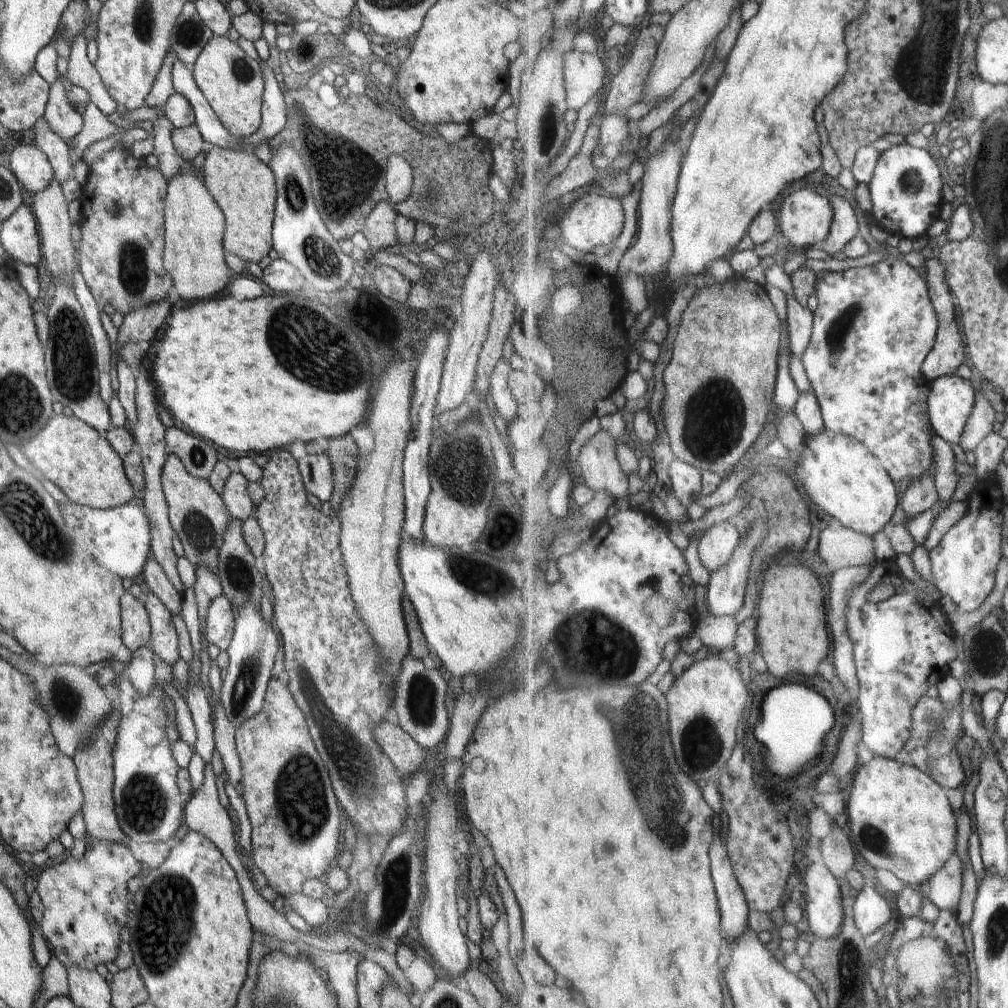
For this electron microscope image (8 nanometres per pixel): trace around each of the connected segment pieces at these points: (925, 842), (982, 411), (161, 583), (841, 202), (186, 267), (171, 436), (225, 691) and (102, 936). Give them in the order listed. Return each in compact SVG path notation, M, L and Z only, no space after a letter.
M875 756L860 766L852 792L847 798L847 813L851 821L850 835L859 852L878 870L890 870L906 884L927 886L930 878L940 872L958 852L958 814L944 787L929 772L896 759Z
M983 391L978 393L977 405L974 406L974 412L969 420L962 437L961 447L968 455L974 453L976 448L986 441L986 438L994 432L994 424L996 424L996 410L992 406L990 400L986 398Z
M152 556L146 560L146 564L144 564L144 568L142 568L142 576L148 588L158 597L158 600L160 600L174 616L181 616L182 593L174 588L174 585L168 580L166 574L164 574L162 566L160 566Z
M833 195L830 199L834 205L834 224L830 236L823 247L834 257L844 251L846 246L852 242L856 236L860 235L860 222L856 208L842 195Z
M186 172L176 174L167 182L166 198L164 201L164 270L170 273L174 283L173 294L179 300L206 300L212 295L223 291L230 284L233 277L231 269L224 260L223 234L225 231L225 218L214 197L210 196L208 188L204 186L198 174Z
M178 425L165 428L167 450L180 459L194 478L208 479L218 458L216 450Z
M248 602L246 606L238 608L238 616L234 618L232 640L226 650L229 664L226 678L222 682L220 697L224 712L235 728L238 728L246 718L252 718L262 708L279 646L272 626L262 618L260 607Z
M88 836L85 841L85 853L84 856L76 860L71 855L65 855L59 859L49 860L45 864L45 868L38 878L38 886L36 891L38 892L42 904L44 905L43 915L40 921L40 930L43 932L43 936L49 942L51 954L58 958L58 962L64 964L64 968L70 968L70 966L82 966L84 970L96 970L99 964L104 964L114 962L118 958L118 953L120 950L120 930L127 926L127 921L129 920L128 902L126 896L128 896L128 880L134 878L134 876L141 876L145 871L143 870L141 864L134 858L132 851L129 846L120 842L100 842L96 838L91 838Z

